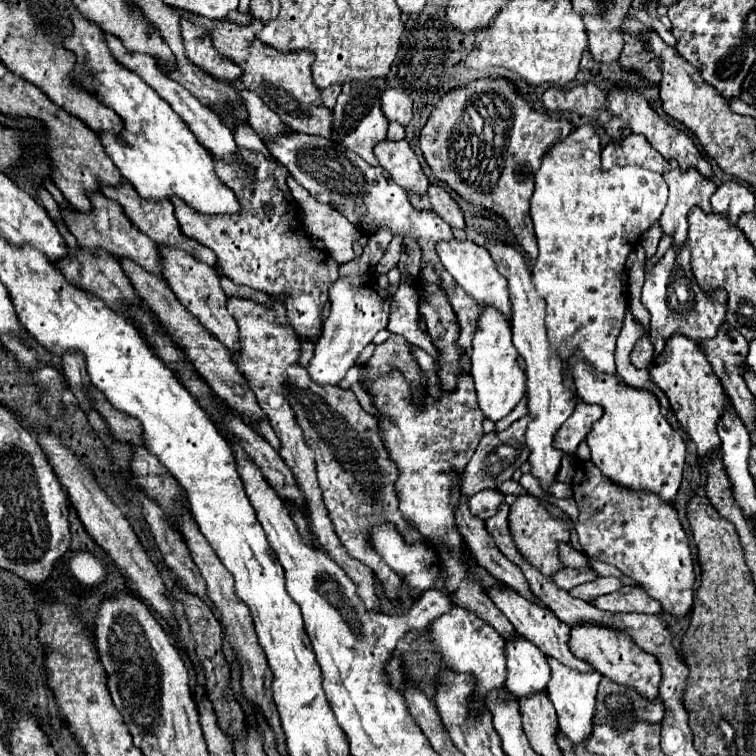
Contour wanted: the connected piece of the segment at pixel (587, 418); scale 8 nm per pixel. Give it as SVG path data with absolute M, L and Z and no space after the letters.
M578 402L572 416L560 426L560 430L554 434L554 448L566 452L566 454L574 454L578 444L586 438L590 426L602 418L602 408L596 404L586 404L586 402Z

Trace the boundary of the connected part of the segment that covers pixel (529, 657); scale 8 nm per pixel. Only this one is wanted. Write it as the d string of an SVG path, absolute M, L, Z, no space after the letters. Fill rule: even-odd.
M520 636L516 644L508 642L508 690L518 698L546 692L552 678L548 658Z

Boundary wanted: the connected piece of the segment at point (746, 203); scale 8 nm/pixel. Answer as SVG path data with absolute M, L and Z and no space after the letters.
M734 180L724 182L712 194L710 202L712 202L712 212L716 212L716 214L726 212L728 214L728 222L732 226L738 224L738 218L742 214L754 210L754 194L746 186L734 182Z

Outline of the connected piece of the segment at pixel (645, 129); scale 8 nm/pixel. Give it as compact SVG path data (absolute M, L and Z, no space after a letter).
M616 88L616 90L610 92L608 102L610 102L610 104L608 104L608 112L610 112L614 118L624 118L624 120L628 120L632 132L646 136L646 140L648 140L666 160L676 160L676 162L680 164L682 172L686 172L688 168L696 168L702 176L714 180L714 174L712 174L710 164L700 156L700 150L696 148L696 144L692 142L692 138L686 136L684 132L676 130L674 126L670 126L664 118L660 118L660 116L652 110L652 106L650 106L642 96L638 96L636 92L628 92L628 90Z

